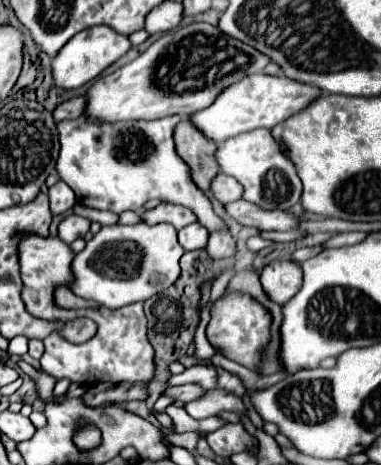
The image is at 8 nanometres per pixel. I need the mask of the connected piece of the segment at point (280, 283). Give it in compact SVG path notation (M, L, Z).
M273 260L261 270L265 292L279 304L285 304L303 286L303 268L293 260Z

